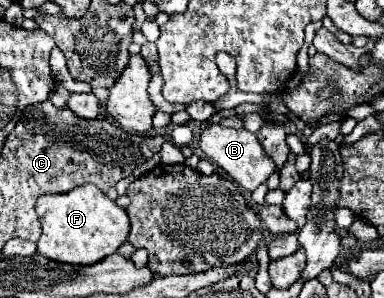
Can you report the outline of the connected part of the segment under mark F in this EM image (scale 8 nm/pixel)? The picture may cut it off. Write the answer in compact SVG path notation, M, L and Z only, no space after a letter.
M85 184L63 194L43 194L37 198L37 214L43 234L37 252L49 260L67 264L91 264L113 254L129 234L129 218L125 208L117 206L97 186Z

